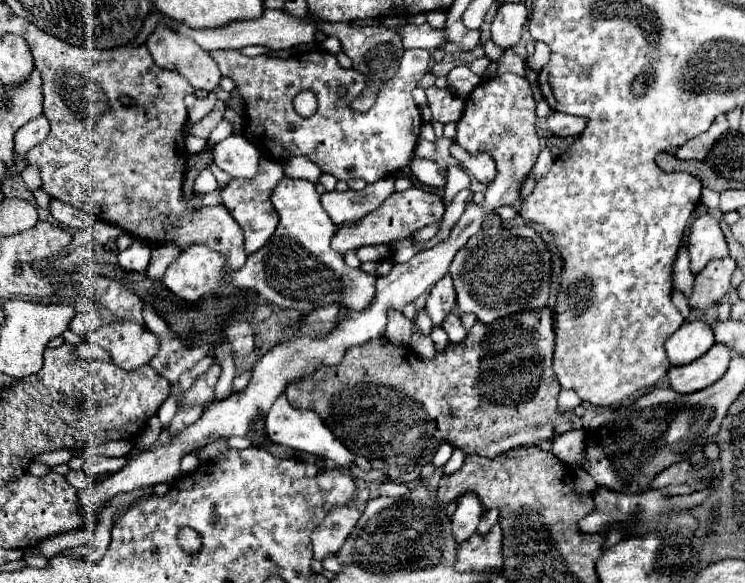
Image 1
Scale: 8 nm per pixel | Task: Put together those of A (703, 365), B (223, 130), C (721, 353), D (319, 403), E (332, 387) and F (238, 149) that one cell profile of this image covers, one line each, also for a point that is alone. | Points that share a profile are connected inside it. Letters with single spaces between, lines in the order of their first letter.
A C
B
D E
F

